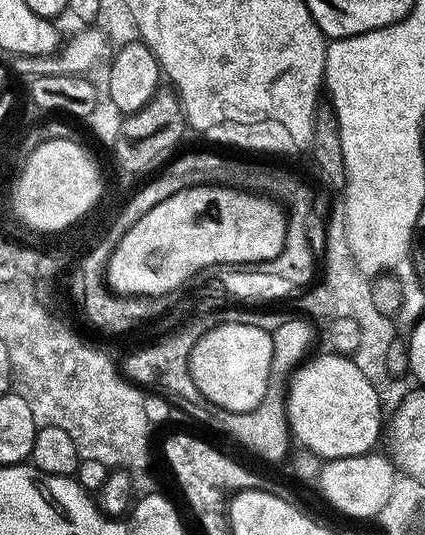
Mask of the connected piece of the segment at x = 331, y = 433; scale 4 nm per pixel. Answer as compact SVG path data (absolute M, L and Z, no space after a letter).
M330 355L319 356L316 360L311 358L300 364L295 369L285 397L287 420L294 439L315 451L324 461L360 456L372 451L378 445L375 444L378 440L380 443L381 429L385 424L385 415L379 405L374 383L358 368L350 355Z

